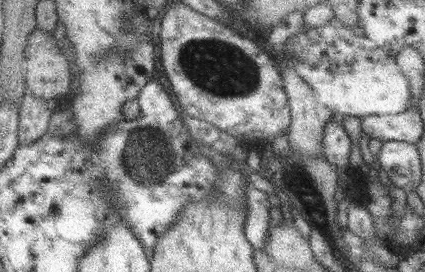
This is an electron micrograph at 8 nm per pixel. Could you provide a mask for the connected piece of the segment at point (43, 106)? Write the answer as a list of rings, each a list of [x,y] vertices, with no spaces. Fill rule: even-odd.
[[[26,91],[21,102],[21,123],[19,138],[22,145],[31,145],[36,139],[42,138],[48,132],[48,124],[52,118],[53,109],[50,109],[46,99],[35,96]]]

